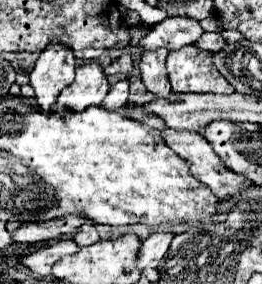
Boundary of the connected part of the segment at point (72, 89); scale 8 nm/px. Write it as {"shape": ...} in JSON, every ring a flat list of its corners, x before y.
{"shape":[[85,62,77,66,75,82,69,84,57,98,55,110,85,110,87,106,99,106,109,92,109,82,99,62]]}

